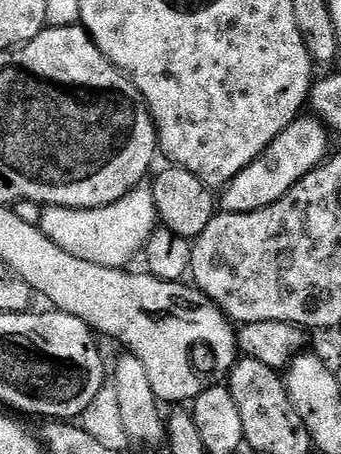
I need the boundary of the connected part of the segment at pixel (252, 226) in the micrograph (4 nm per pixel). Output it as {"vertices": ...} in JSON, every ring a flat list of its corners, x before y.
{"vertices":[[274,206,253,213,217,212,206,231,191,242,190,277,195,288,207,295,233,323,243,326,274,320,274,243]]}

